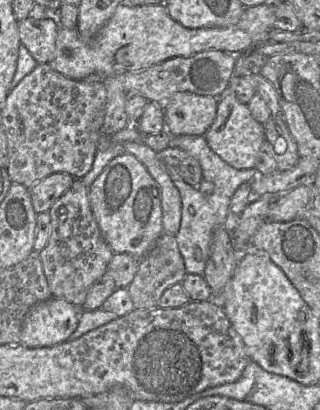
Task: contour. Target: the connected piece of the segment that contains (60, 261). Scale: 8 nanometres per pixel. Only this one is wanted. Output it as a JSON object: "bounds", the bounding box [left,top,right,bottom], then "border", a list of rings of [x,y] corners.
{"bounds":[39,179,114,309],"border":[[[80,179],[74,180],[70,189],[53,203],[48,213],[51,218],[51,232],[46,246],[39,252],[44,275],[53,297],[64,299],[80,309],[89,288],[107,271],[114,252],[102,237],[91,211],[88,188]]]}

